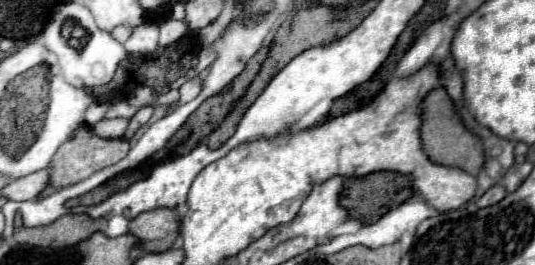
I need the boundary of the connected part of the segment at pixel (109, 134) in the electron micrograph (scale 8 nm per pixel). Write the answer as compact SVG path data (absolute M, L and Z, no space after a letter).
M113 118L113 120L101 120L95 126L91 126L91 132L99 138L121 138L127 128L127 120Z

